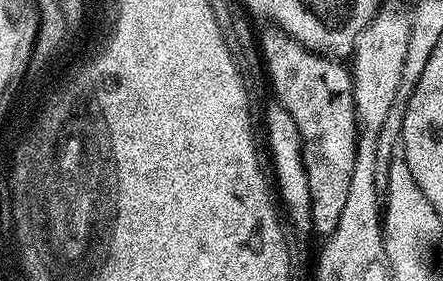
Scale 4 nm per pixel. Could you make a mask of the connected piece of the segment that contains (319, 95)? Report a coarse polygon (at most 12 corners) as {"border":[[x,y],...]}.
{"border":[[284,29],[261,35],[303,144],[312,227],[330,235],[353,179],[355,85]]}

